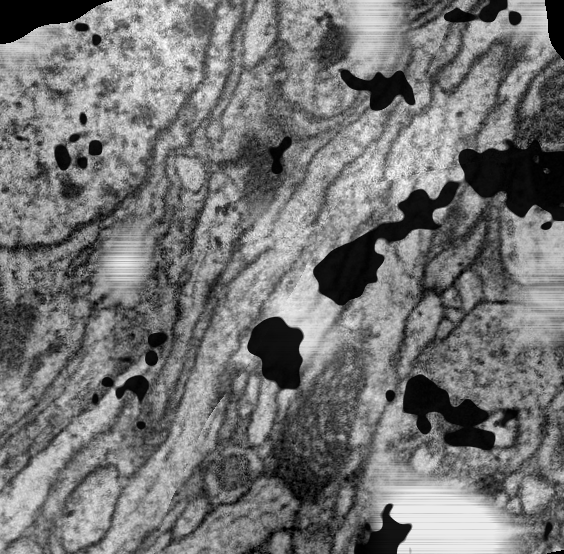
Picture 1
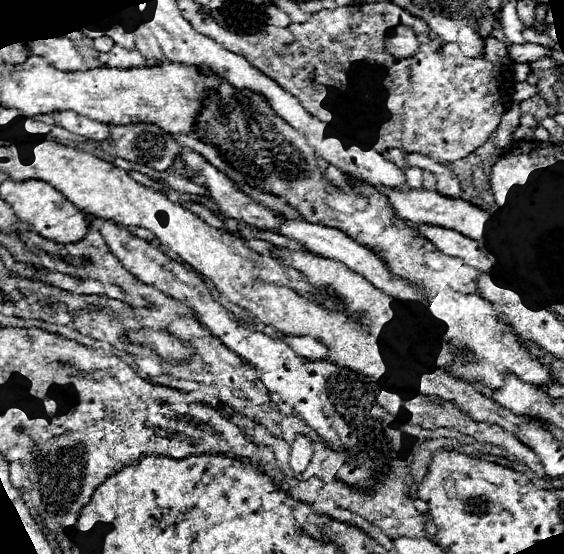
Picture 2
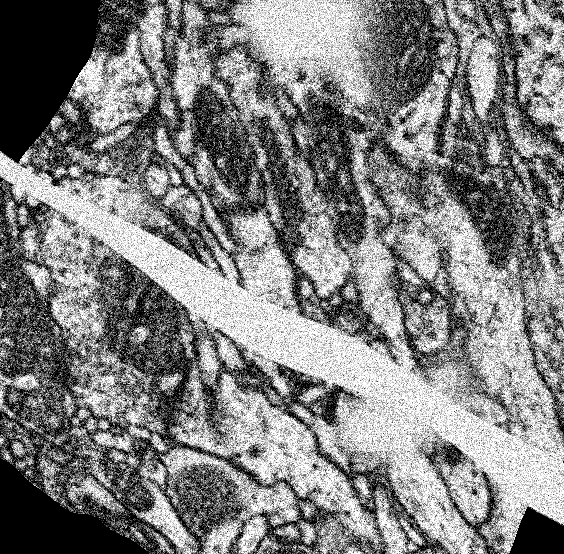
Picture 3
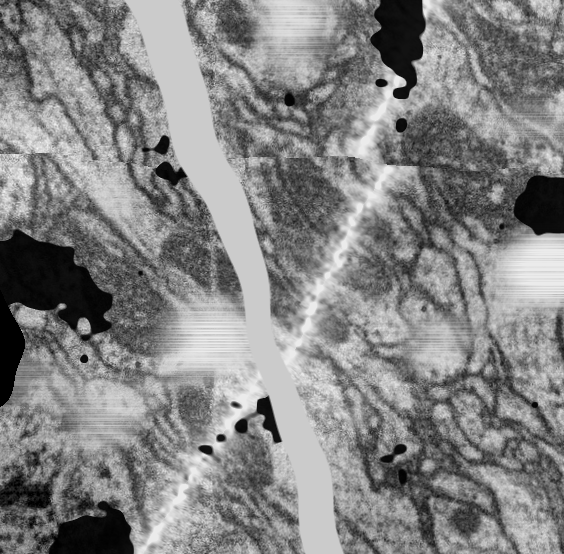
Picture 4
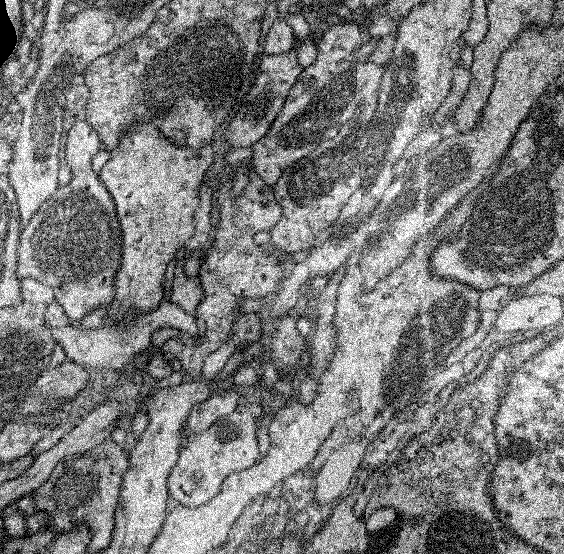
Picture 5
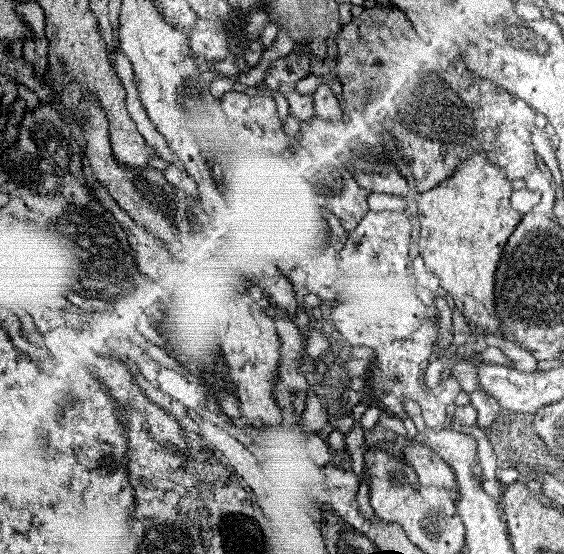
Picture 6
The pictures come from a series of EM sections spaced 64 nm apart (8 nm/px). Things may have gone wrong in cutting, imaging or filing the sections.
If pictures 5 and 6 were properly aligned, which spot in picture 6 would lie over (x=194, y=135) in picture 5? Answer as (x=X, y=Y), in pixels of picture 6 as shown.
(x=425, y=181)

